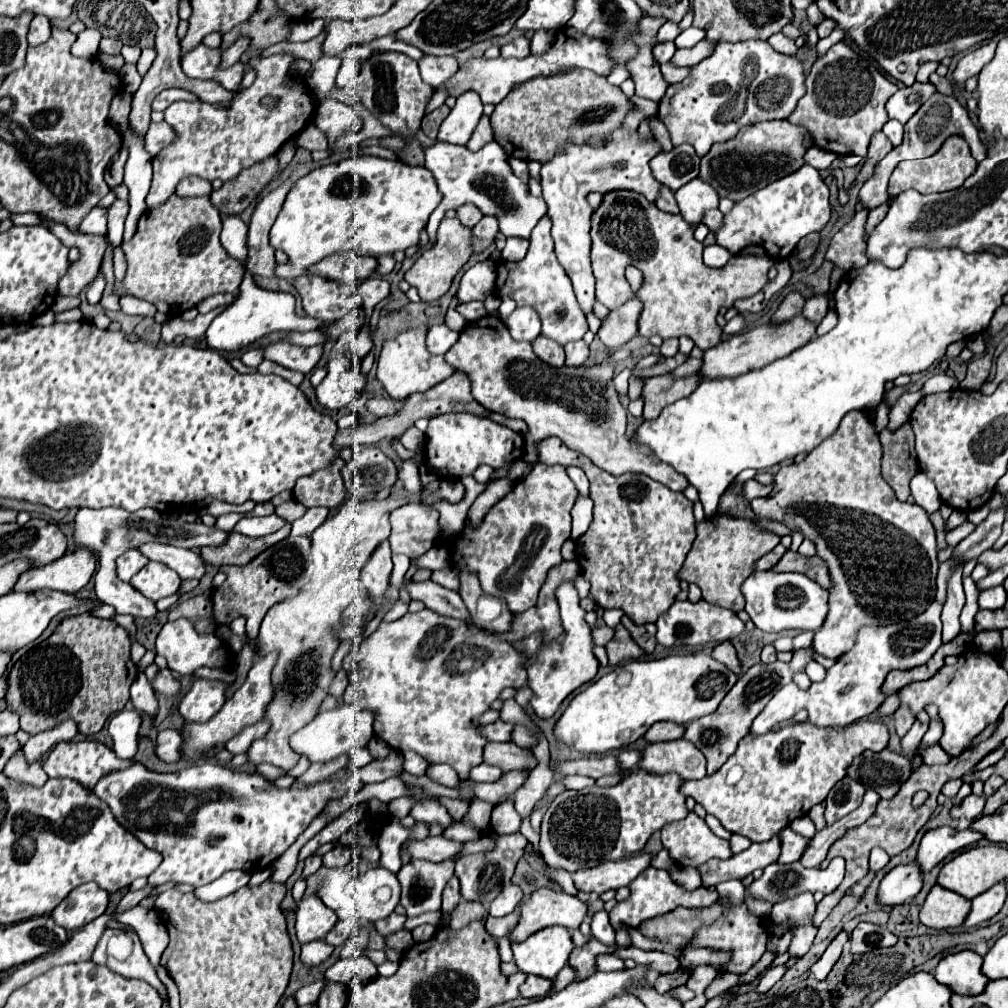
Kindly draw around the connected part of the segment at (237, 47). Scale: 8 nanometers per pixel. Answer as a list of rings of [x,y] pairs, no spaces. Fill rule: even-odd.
[[[248,37],[236,39],[236,41],[222,53],[222,65],[220,65],[220,67],[232,67],[248,47],[250,47],[250,39],[248,39]]]

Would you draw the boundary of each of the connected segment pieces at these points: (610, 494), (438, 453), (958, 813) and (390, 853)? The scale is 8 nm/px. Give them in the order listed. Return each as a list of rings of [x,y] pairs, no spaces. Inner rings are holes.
[[[556,437],[544,439],[538,453],[540,463],[576,465],[590,479],[594,519],[590,529],[576,541],[576,559],[584,571],[582,575],[592,583],[592,599],[602,609],[622,609],[636,625],[656,623],[680,593],[676,573],[696,539],[692,501],[640,473],[614,477],[600,471],[588,457],[564,447]]]
[[[470,413],[438,415],[428,423],[426,431],[426,463],[440,475],[470,475],[482,463],[498,469],[508,461],[516,461],[524,455],[524,439],[512,429],[498,425],[490,419]]]
[[[968,795],[960,807],[952,807],[952,817],[954,819],[966,819],[966,821],[972,821],[974,817],[978,817],[984,809],[984,803],[986,803],[986,797],[978,797],[978,795]]]
[[[389,815],[382,828],[382,837],[378,839],[378,849],[382,853],[379,860],[380,866],[395,874],[398,873],[402,867],[400,846],[411,832],[412,828],[403,827],[398,817]]]

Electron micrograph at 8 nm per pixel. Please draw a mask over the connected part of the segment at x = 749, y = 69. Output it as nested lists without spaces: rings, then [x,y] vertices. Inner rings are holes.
[[[720,41],[712,57],[694,65],[684,81],[668,87],[660,99],[658,119],[668,127],[674,145],[690,143],[696,155],[704,157],[714,143],[736,137],[746,125],[786,119],[804,91],[804,67],[796,57],[774,51],[766,41]]]

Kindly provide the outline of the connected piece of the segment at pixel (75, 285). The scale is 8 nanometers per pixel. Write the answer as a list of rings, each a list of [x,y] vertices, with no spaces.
[[[56,223],[50,227],[52,233],[66,245],[66,247],[76,247],[80,251],[78,261],[68,267],[68,275],[60,279],[58,293],[60,295],[78,295],[98,273],[102,265],[102,257],[106,251],[106,235],[76,235],[74,231],[68,231],[64,225]]]

